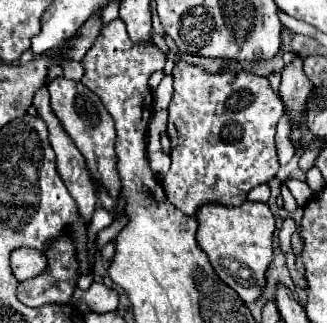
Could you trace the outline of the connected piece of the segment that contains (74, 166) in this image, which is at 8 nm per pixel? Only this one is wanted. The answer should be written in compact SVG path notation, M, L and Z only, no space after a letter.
M46 85L36 91L36 95L34 95L34 107L36 107L38 115L40 115L40 117L46 121L46 125L48 125L50 141L52 141L52 147L54 147L54 153L56 153L56 161L58 161L58 173L62 175L62 181L68 185L68 191L70 191L70 195L74 197L74 201L76 201L76 205L78 205L78 211L80 211L84 223L90 223L90 219L92 219L92 215L94 215L94 211L96 211L98 195L96 195L96 191L94 191L94 185L90 185L92 181L90 181L90 173L88 173L88 169L86 169L86 161L84 161L82 153L80 153L78 147L74 145L74 141L64 133L64 129L62 129L58 117L56 117L54 111L50 109L50 95L48 95Z

